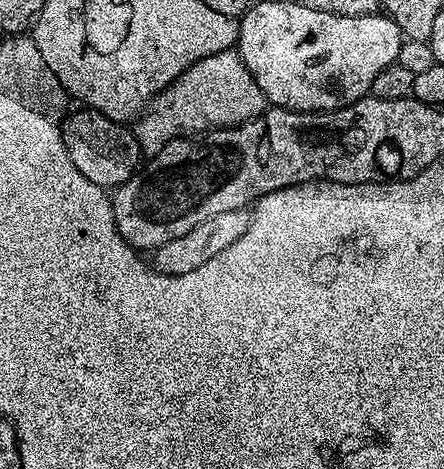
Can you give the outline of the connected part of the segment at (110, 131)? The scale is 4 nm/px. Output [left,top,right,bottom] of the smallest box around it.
[61,111,143,190]

